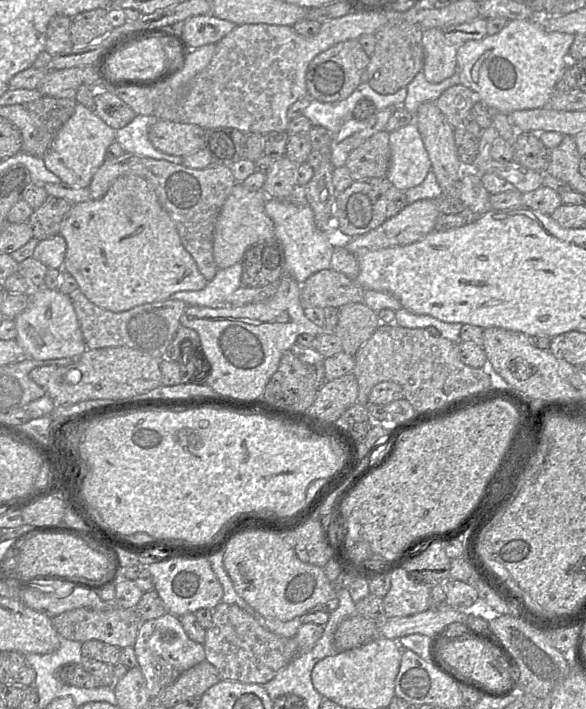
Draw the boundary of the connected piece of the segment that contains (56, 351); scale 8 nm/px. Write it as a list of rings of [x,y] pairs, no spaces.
[[[44,286],[33,288],[29,295],[26,309],[14,318],[17,330],[16,341],[25,351],[25,356],[35,360],[49,360],[80,356],[87,348],[80,328],[75,309],[70,296],[58,290],[51,290]]]

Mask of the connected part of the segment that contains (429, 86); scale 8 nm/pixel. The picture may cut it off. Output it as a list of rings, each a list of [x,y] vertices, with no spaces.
[[[421,70],[407,86],[407,96],[401,106],[415,116],[422,103],[436,101],[444,91],[460,83],[461,75],[458,70],[453,76],[437,84],[428,82]]]

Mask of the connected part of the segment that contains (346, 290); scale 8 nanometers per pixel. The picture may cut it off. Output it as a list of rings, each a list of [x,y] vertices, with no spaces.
[[[332,269],[320,270],[301,284],[300,304],[309,307],[336,307],[363,302],[364,291],[355,279]]]

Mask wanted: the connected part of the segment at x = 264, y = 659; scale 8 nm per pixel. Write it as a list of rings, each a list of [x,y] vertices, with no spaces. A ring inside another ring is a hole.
[[[220,602],[211,610],[212,622],[203,643],[205,661],[218,670],[222,680],[264,685],[293,659],[309,652],[324,630],[324,625],[303,623],[293,637],[286,638],[265,629],[235,604]]]

